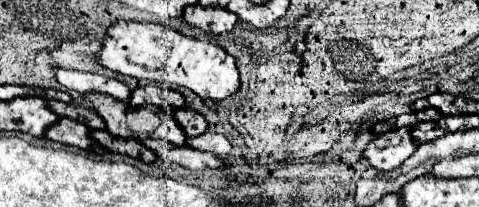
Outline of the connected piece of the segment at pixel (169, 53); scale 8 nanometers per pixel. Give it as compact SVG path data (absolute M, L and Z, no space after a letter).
M116 21L106 31L102 49L96 53L96 61L110 71L136 79L182 85L204 101L220 101L240 89L240 75L232 55L228 55L218 45L186 37L160 23Z

